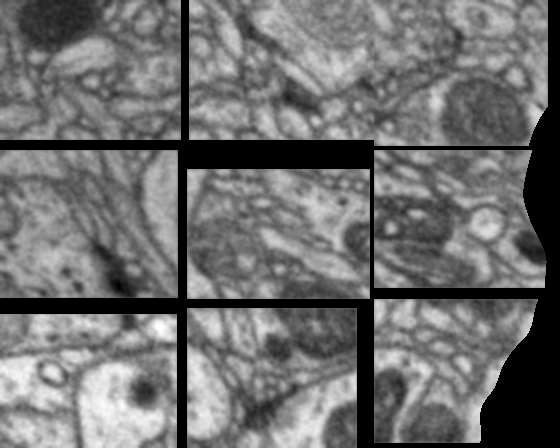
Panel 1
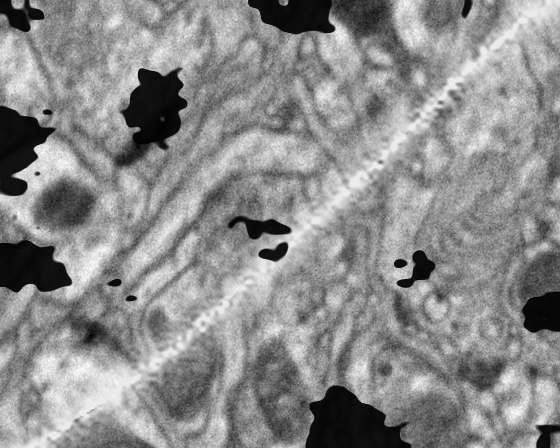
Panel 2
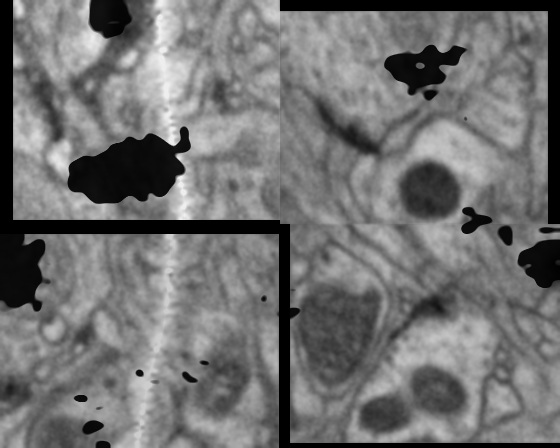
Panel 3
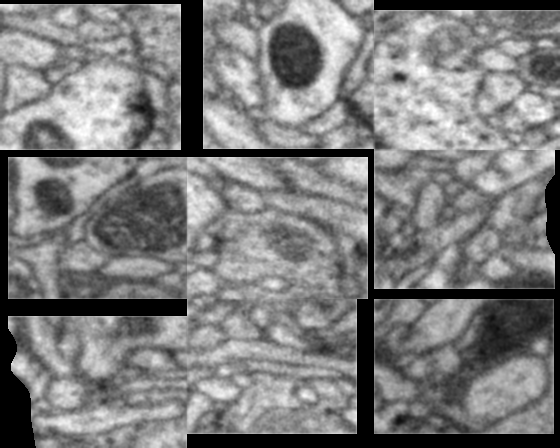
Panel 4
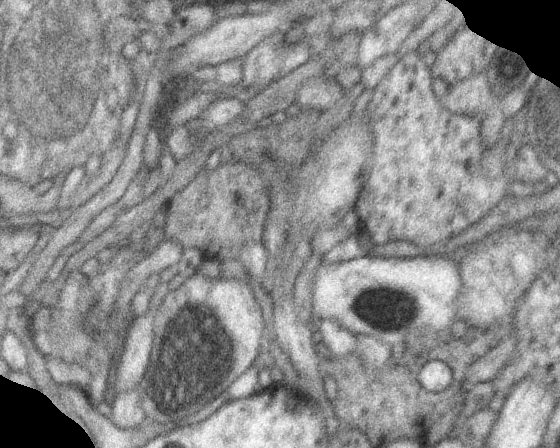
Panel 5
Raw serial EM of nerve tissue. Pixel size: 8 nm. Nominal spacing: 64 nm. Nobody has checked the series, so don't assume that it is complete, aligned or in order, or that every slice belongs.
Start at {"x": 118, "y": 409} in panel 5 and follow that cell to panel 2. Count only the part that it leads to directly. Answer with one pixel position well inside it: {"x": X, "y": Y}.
{"x": 219, "y": 433}

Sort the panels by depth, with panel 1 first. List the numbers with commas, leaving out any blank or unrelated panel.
1, 2, 3, 4, 5

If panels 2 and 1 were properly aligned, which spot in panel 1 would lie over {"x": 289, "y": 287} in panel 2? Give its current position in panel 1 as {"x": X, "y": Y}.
{"x": 310, "y": 203}

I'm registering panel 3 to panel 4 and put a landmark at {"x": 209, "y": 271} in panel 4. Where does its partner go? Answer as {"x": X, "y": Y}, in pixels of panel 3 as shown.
{"x": 250, "y": 288}

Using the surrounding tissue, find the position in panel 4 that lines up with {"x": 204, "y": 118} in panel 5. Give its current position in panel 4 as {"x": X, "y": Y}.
{"x": 348, "y": 307}

